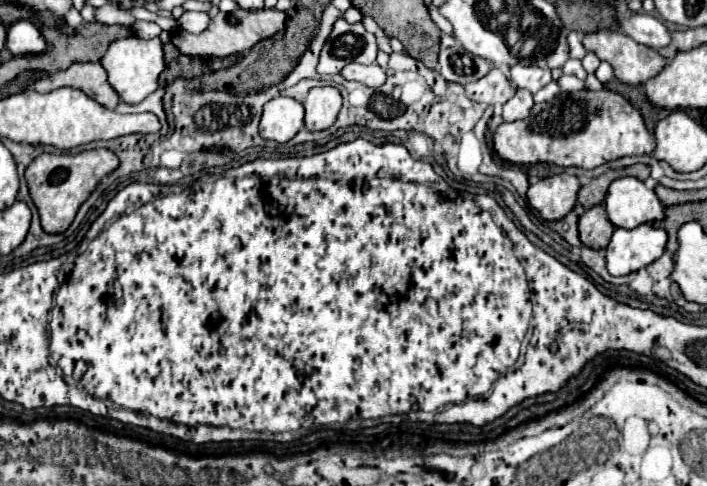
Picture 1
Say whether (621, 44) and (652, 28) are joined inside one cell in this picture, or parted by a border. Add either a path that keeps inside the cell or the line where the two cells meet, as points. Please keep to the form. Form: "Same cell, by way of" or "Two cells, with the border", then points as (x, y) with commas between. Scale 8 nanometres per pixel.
Two cells, with the border (618, 29), (621, 30), (621, 32), (624, 32), (626, 35), (632, 37), (634, 41), (637, 41), (642, 45), (652, 47), (652, 49), (658, 50)

